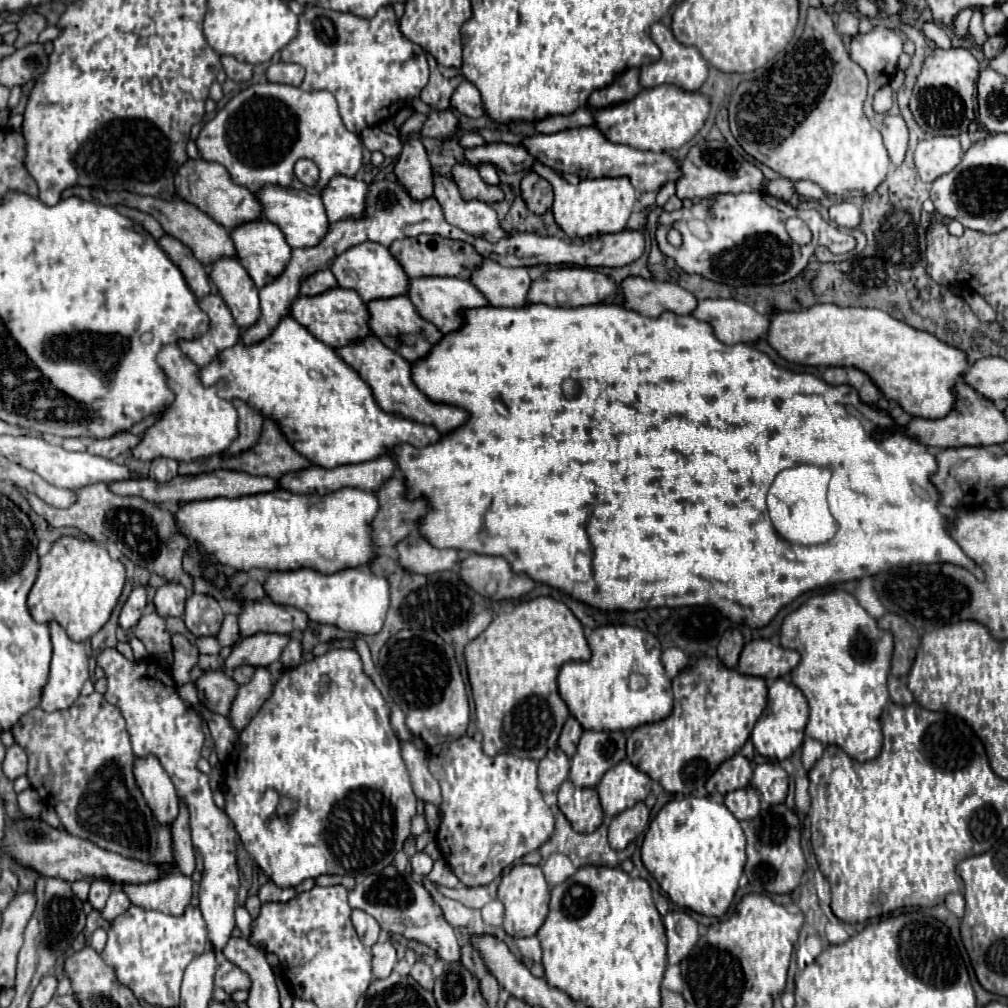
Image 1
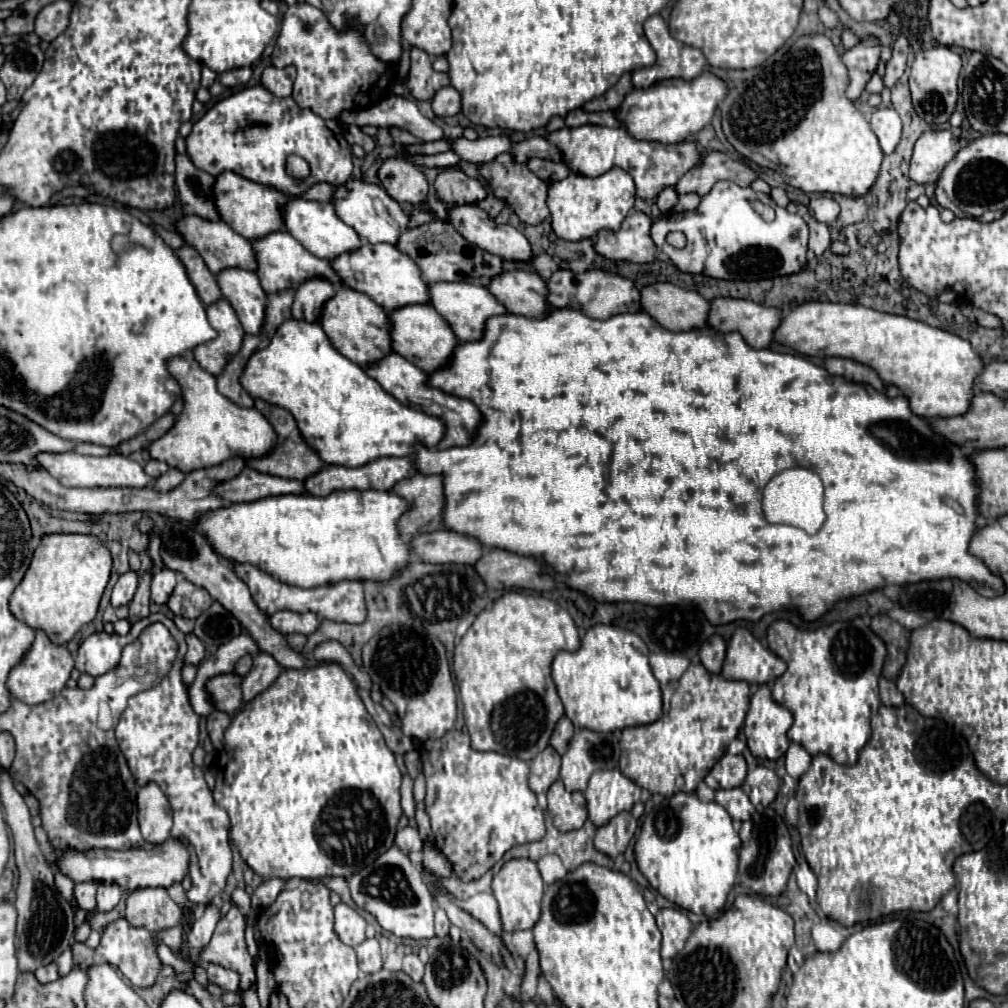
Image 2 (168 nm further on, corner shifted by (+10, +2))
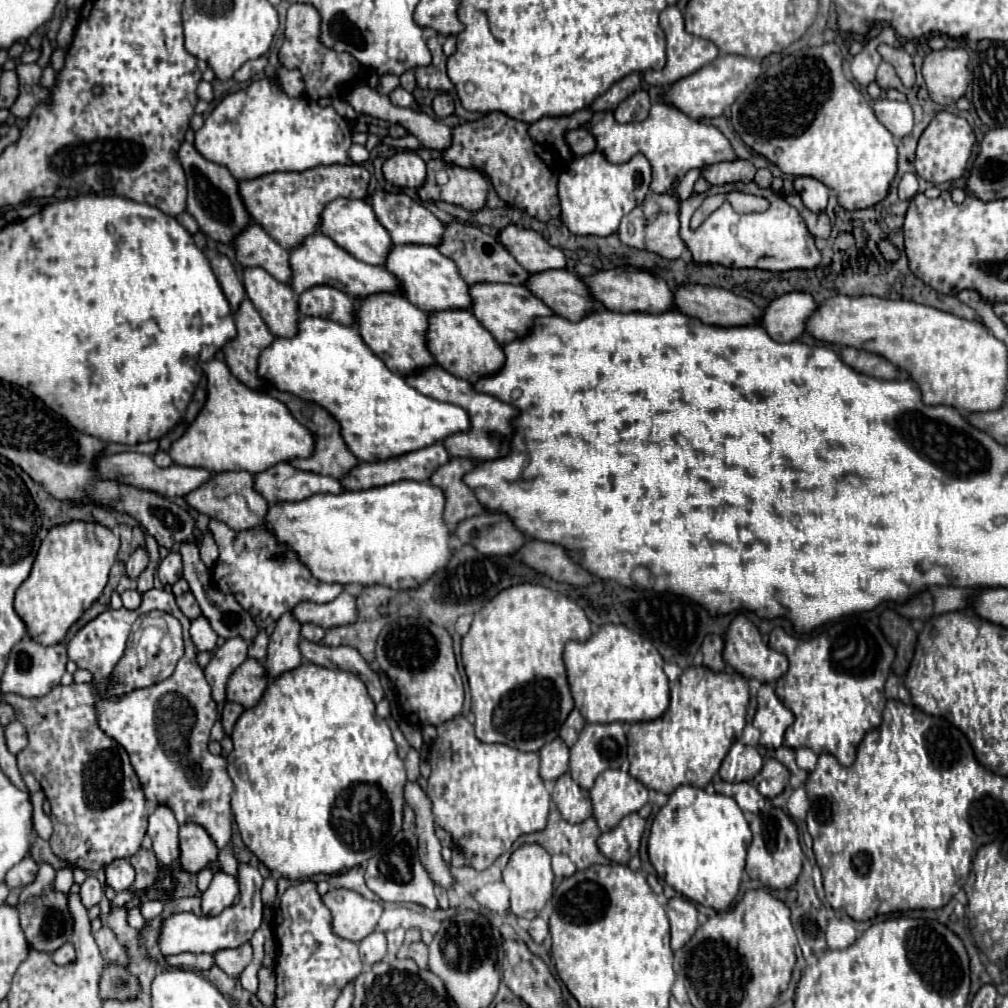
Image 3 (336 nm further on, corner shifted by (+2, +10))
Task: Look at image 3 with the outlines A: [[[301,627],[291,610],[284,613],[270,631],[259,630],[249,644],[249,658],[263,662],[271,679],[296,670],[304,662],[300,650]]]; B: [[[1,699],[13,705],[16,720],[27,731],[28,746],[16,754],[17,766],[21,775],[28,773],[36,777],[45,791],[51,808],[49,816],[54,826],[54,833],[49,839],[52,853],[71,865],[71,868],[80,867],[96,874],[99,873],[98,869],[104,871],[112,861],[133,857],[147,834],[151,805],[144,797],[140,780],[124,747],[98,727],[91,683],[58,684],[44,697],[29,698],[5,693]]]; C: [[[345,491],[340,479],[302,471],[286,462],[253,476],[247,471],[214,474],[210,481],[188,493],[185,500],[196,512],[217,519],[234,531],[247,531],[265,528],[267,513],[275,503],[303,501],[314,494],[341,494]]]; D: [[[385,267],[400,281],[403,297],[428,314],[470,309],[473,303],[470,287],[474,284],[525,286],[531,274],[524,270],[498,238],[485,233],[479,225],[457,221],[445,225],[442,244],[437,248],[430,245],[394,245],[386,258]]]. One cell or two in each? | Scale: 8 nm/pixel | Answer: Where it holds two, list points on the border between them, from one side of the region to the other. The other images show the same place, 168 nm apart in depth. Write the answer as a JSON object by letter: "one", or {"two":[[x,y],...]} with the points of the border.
{"A":{"two":[[270,631],[265,659],[262,661]]},"B":"one","C":{"two":[[253,476],[253,487],[271,505]]},"D":{"two":[[436,248],[457,266],[460,276],[470,286]]}}

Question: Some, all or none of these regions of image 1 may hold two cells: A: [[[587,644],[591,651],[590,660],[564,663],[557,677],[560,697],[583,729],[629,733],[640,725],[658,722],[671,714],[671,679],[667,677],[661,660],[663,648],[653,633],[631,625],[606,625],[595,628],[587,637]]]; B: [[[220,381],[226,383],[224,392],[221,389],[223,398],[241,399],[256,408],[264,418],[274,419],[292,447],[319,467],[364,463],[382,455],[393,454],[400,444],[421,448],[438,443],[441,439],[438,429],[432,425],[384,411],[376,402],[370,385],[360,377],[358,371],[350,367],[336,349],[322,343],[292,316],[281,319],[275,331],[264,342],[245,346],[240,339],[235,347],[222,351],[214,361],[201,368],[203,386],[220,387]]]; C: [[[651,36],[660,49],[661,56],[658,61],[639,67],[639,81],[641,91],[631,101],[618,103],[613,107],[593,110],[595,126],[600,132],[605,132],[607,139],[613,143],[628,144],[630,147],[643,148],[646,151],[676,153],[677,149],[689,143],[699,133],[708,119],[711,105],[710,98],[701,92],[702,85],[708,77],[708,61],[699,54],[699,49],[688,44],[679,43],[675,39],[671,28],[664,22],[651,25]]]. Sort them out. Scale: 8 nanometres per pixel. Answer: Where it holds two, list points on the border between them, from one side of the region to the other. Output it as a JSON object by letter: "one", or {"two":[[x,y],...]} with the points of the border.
{"A":"one","B":"one","C":{"two":[[642,88],[671,83],[686,90],[700,90]]}}

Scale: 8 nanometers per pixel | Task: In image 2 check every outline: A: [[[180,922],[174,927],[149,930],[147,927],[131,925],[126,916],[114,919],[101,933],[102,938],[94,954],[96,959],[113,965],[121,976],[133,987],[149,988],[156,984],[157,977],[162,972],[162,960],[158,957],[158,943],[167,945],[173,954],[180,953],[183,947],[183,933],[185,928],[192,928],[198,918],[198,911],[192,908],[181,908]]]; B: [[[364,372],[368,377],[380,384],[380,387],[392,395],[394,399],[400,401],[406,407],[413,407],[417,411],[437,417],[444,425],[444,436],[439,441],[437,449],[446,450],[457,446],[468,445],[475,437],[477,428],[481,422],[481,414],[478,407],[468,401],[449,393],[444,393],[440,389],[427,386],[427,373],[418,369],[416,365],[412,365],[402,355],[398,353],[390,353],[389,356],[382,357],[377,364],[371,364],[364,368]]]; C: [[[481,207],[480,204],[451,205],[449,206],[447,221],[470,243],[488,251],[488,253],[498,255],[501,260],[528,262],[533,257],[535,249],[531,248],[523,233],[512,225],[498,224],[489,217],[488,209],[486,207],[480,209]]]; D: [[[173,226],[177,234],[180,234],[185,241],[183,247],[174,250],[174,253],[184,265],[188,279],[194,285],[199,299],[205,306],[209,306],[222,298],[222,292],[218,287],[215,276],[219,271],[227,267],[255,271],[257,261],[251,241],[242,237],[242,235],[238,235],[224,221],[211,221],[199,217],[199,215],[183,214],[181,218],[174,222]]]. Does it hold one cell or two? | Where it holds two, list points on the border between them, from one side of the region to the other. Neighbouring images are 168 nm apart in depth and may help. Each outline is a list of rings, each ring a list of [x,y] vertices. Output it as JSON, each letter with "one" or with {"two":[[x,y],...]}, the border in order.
{"A":"one","B":"one","C":"one","D":{"two":[[185,244],[189,244],[201,256],[205,266],[214,276]]}}

